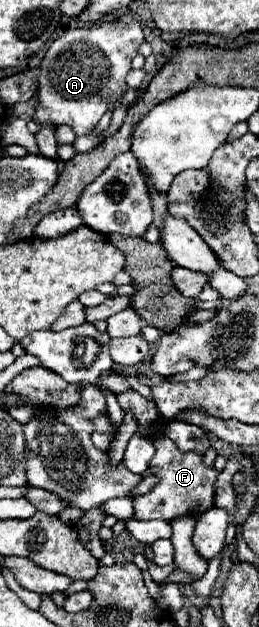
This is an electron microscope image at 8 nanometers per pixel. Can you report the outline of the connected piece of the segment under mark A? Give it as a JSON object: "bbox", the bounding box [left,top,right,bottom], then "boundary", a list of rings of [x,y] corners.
{"bbox":[35,16,145,136],"boundary":[[[125,16],[111,24],[65,30],[63,36],[53,40],[41,62],[35,118],[41,124],[67,124],[77,136],[93,130],[107,110],[119,106],[125,92],[125,76],[143,40],[145,36],[135,16]]]}

